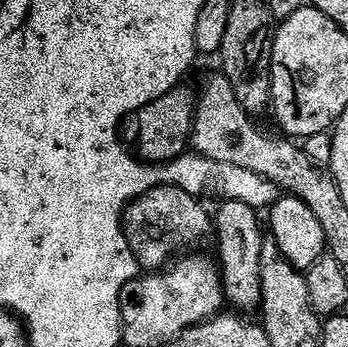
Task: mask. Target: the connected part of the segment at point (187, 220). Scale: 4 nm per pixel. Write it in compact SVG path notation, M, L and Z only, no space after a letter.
M158 185L128 205L123 212L123 234L129 243L129 251L137 259L140 270L159 271L190 245L195 245L213 229L213 217L200 198L181 191L176 185Z

